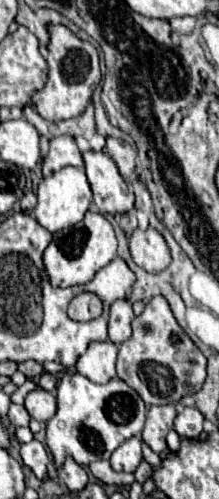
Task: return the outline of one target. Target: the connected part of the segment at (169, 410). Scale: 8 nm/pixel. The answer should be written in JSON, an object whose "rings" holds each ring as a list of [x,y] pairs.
{"rings":[[[164,404],[164,406],[150,406],[148,418],[142,430],[142,440],[154,450],[164,452],[166,446],[166,434],[172,430],[176,418],[176,404]]]}

